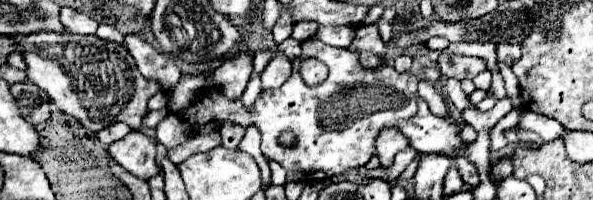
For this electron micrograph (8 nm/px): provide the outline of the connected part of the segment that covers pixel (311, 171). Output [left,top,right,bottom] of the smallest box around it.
[181,40,467,182]

